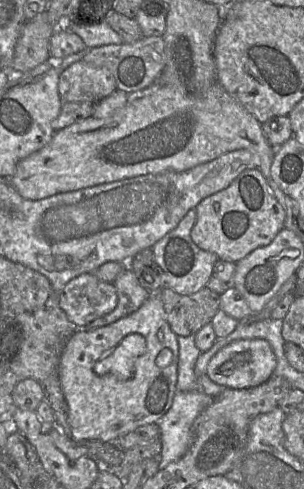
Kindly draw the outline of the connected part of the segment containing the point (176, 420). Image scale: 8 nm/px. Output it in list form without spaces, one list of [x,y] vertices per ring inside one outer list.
[[[196,390],[176,392],[170,409],[158,423],[161,440],[159,470],[179,460],[187,452],[193,440],[195,419],[214,399]]]

